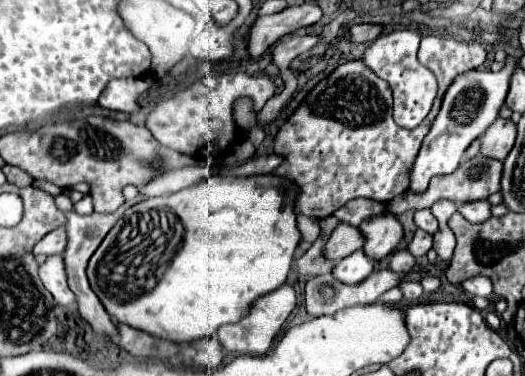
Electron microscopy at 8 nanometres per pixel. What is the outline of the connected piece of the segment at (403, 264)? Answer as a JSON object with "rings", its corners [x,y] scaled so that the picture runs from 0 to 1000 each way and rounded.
{"rings":[[[758,662],[739,684],[739,710],[747,721],[781,721],[785,705],[792,705],[792,689],[777,662]]]}

